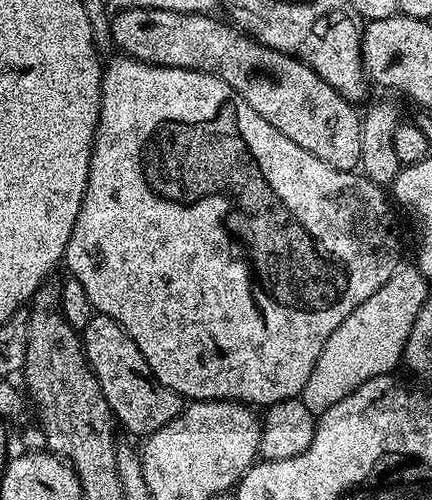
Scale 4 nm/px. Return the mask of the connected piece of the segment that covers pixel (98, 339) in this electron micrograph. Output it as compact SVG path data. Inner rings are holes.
M94 313L91 325L87 325L83 332L83 342L89 367L99 381L99 389L103 389L103 397L107 397L114 420L120 426L122 423L131 434L140 437L154 435L181 412L182 396L176 395L157 380L155 373L151 373L151 365L147 365L143 353L139 353L139 345L131 341L117 320Z

